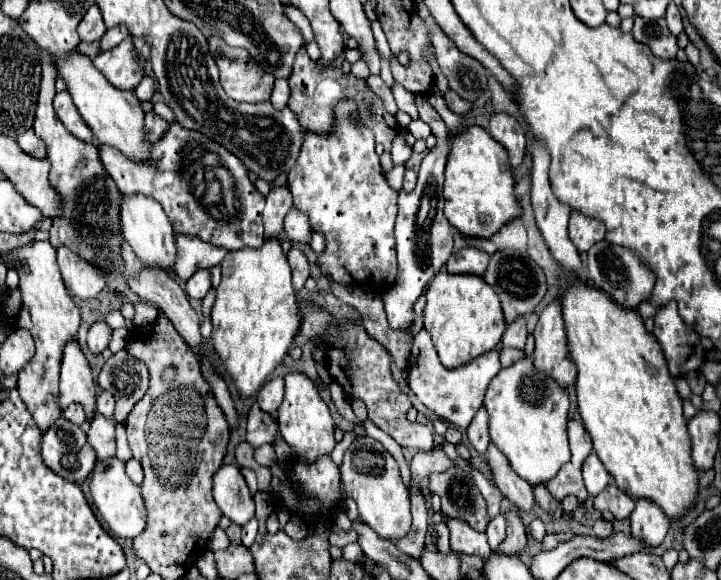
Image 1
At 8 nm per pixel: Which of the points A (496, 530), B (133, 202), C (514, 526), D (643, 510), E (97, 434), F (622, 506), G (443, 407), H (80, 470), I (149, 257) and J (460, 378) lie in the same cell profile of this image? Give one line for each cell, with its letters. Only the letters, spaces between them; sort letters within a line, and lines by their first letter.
A
B I
C
D
E
F
G J
H

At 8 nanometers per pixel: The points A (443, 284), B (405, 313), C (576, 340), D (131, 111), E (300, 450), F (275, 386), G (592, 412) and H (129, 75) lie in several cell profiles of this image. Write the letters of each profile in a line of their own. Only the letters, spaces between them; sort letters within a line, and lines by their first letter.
A
B
C G
D
E
F
H

